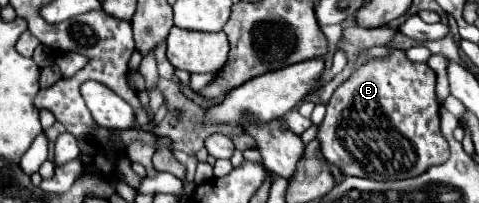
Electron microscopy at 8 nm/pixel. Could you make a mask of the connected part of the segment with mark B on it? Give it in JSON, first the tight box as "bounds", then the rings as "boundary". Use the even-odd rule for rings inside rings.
{"bounds":[317,50,449,180],"boundary":[[[393,50],[385,60],[373,60],[359,66],[353,76],[335,90],[327,104],[327,116],[319,126],[317,138],[325,160],[337,166],[345,176],[371,180],[415,178],[449,158],[449,146],[439,126],[439,108],[441,104],[435,96],[435,72],[427,64],[409,62],[403,50]]]}

